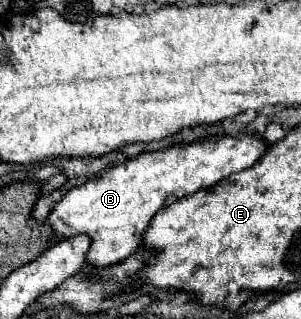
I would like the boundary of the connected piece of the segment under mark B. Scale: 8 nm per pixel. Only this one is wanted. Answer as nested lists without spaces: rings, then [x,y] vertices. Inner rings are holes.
[[[235,135],[235,137],[219,137],[217,141],[201,141],[201,143],[189,143],[189,145],[175,145],[159,151],[147,151],[131,157],[129,161],[115,165],[101,173],[95,179],[89,179],[85,185],[73,187],[65,199],[61,199],[51,215],[49,215],[49,225],[55,229],[57,235],[69,237],[69,235],[79,235],[85,233],[91,237],[91,247],[87,253],[87,263],[93,267],[109,267],[115,263],[125,261],[129,255],[133,255],[141,245],[143,245],[143,235],[153,221],[153,215],[157,211],[169,207],[175,203],[175,199],[183,199],[199,189],[207,189],[217,185],[221,179],[225,179],[231,173],[245,171],[265,155],[267,143],[259,135]]]

